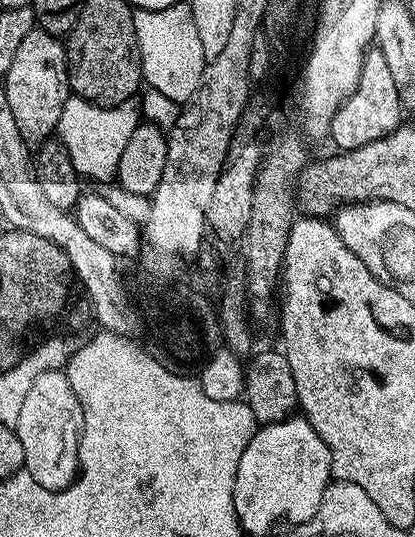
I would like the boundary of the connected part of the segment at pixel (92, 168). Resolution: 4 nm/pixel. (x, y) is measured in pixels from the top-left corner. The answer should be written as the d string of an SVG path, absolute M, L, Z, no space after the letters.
M71 97L66 100L60 124L60 143L66 148L70 166L75 172L90 179L110 181L118 174L120 153L128 145L128 137L134 132L136 119L130 116L126 105L99 105L85 97Z

